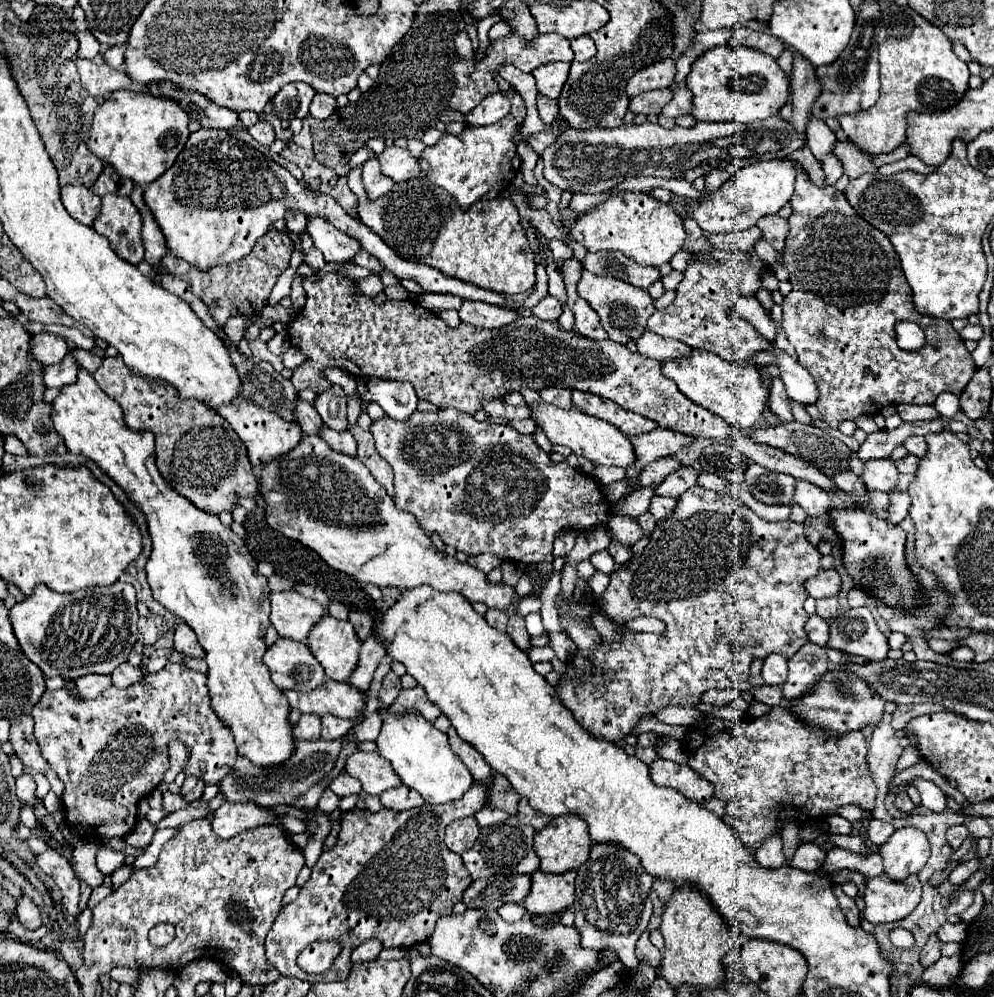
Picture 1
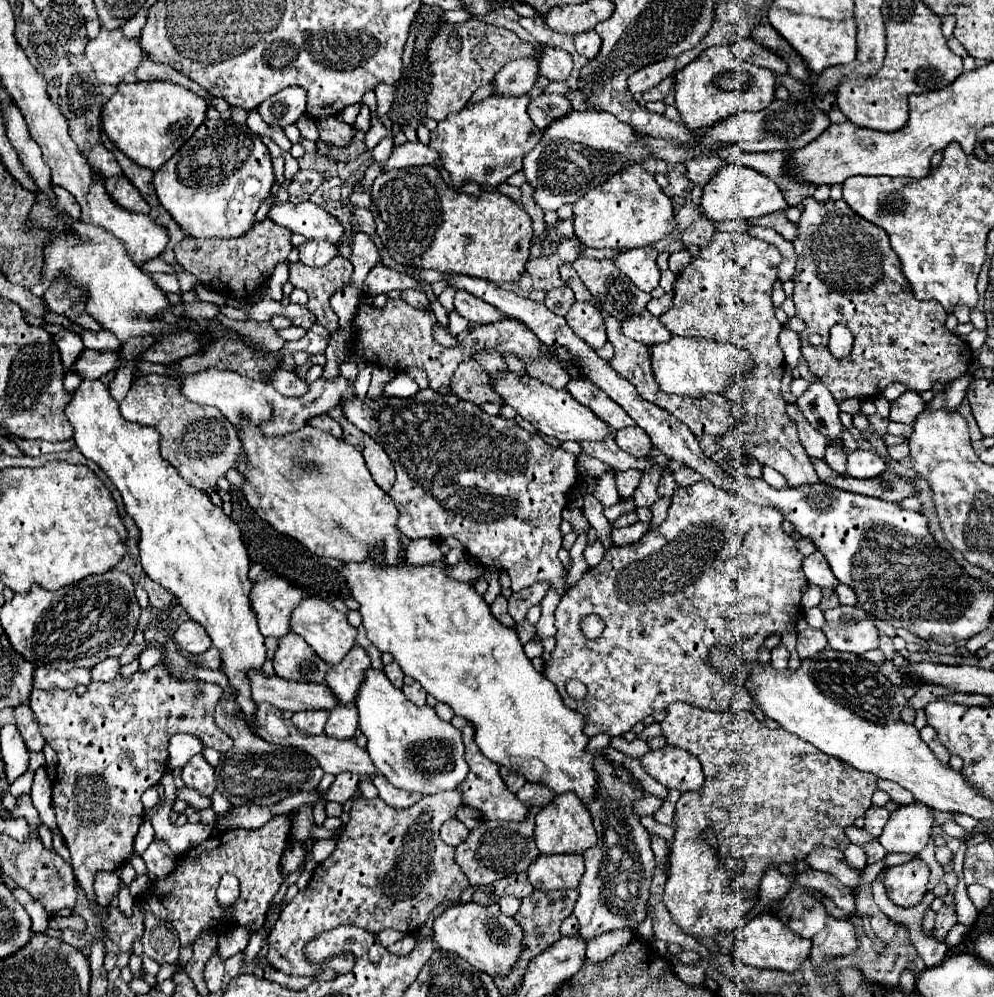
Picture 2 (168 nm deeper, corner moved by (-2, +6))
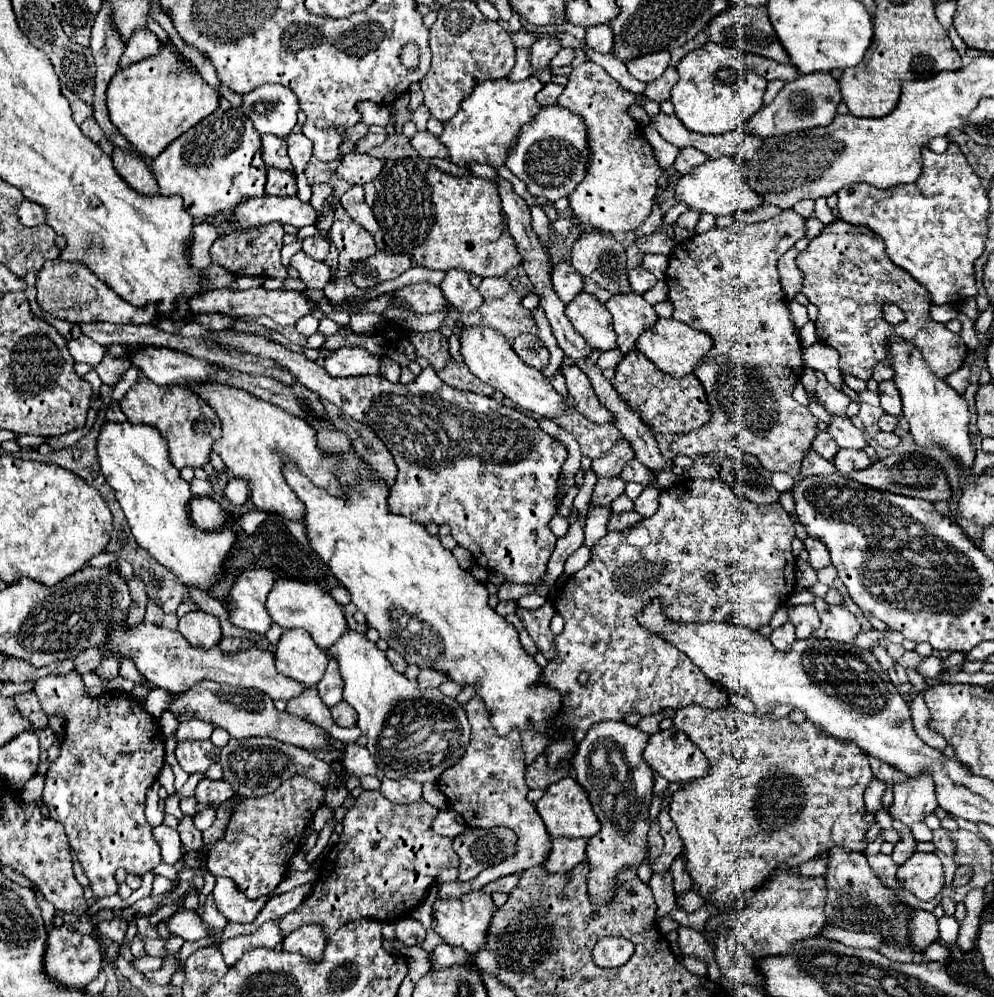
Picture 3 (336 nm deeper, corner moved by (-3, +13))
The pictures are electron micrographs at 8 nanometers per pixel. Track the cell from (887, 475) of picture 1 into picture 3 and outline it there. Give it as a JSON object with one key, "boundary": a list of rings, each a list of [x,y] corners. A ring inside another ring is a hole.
{"boundary":[[[839,450],[831,462],[843,476],[847,476],[851,470],[865,470],[873,464],[873,460],[861,450]]]}

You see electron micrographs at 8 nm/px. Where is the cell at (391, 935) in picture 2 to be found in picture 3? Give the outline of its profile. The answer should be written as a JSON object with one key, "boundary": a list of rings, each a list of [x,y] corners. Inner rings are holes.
{"boundary":[[[403,918],[397,922],[397,928],[395,928],[397,940],[401,940],[405,946],[421,944],[425,940],[425,934],[427,934],[427,930],[415,918]]]}

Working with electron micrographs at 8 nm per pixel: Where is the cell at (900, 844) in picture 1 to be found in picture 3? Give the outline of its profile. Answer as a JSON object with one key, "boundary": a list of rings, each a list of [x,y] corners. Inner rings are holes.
{"boundary":[[[915,776],[915,780],[907,778],[899,784],[893,784],[893,806],[889,810],[891,818],[901,820],[903,824],[923,822],[927,814],[937,810],[935,800],[935,784],[931,776]]]}

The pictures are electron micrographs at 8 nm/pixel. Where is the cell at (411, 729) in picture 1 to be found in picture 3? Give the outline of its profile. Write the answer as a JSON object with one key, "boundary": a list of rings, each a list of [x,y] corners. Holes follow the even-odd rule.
{"boundary":[[[351,628],[327,648],[327,654],[339,662],[343,700],[357,710],[357,726],[367,738],[367,750],[387,778],[437,782],[443,770],[459,762],[467,750],[471,726],[455,698],[445,696],[439,688],[419,688],[417,682],[395,672],[385,652],[365,634]]]}

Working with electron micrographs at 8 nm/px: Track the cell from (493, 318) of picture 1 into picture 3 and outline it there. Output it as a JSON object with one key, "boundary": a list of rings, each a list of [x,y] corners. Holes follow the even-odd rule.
{"boundary":[[[461,268],[447,270],[439,288],[443,290],[443,294],[451,302],[451,306],[459,312],[465,312],[465,314],[475,312],[483,304],[481,294],[469,282],[469,274]]]}

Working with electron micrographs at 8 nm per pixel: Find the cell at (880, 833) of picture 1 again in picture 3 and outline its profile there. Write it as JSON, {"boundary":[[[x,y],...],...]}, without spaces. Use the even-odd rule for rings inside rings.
{"boundary":[[[871,780],[871,786],[867,786],[867,792],[865,792],[867,810],[877,812],[881,808],[881,798],[883,798],[885,788],[887,788],[887,784],[883,784],[883,780]]]}

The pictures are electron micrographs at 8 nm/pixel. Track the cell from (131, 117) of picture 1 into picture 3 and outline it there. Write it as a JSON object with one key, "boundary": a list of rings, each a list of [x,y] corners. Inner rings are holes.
{"boundary":[[[163,44],[155,56],[117,70],[107,88],[111,122],[147,160],[157,158],[175,138],[213,114],[219,106],[219,92],[211,88],[197,70],[185,68],[177,54],[167,48],[169,46]]]}

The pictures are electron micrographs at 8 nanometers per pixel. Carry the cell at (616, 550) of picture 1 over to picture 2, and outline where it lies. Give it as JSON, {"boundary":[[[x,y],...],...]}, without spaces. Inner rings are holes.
{"boundary":[[[634,523],[622,529],[612,529],[612,541],[616,547],[626,547],[630,543],[638,543],[638,539],[642,539],[642,535],[646,535],[648,531],[648,523]]]}

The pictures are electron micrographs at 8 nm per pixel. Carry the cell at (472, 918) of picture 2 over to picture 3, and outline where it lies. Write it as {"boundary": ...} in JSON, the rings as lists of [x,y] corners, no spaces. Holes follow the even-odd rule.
{"boundary":[[[481,890],[463,894],[459,898],[449,898],[449,900],[437,898],[433,904],[433,926],[431,928],[443,938],[445,944],[461,946],[471,956],[475,956],[485,946],[485,930],[491,924],[493,912],[495,912],[495,906],[491,902],[491,896]]]}

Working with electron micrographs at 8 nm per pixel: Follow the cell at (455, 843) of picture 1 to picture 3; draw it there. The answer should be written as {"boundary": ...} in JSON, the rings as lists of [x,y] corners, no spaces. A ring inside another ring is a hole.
{"boundary":[[[443,808],[439,810],[437,818],[433,820],[433,826],[431,826],[439,836],[447,836],[447,838],[455,838],[459,836],[463,830],[465,830],[465,822],[463,818],[451,810],[451,808]]]}

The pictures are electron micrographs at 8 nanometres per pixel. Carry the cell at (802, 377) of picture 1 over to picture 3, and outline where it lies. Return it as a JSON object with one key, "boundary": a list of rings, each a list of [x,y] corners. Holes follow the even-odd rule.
{"boundary":[[[833,416],[833,422],[827,426],[827,432],[833,436],[833,440],[839,444],[839,448],[853,448],[863,450],[867,446],[867,440],[859,428],[855,428],[849,420]]]}

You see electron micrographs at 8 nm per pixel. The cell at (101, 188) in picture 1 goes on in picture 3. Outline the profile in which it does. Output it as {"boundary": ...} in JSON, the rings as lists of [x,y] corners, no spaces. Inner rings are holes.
{"boundary":[[[91,118],[91,120],[85,120],[85,122],[81,124],[81,130],[83,130],[83,134],[89,136],[95,144],[99,144],[99,146],[103,148],[103,152],[107,152],[107,154],[113,152],[113,146],[111,146],[109,140],[103,136],[103,130],[99,128],[99,124],[97,124],[93,118]]]}

